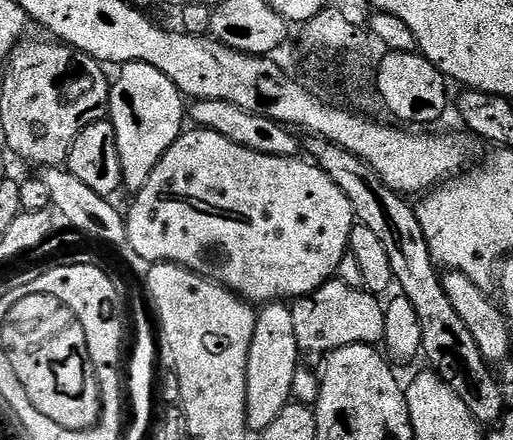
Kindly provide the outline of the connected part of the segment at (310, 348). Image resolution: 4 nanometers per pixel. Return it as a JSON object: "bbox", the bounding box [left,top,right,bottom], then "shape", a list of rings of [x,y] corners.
{"bbox":[292,278,385,357],"shape":[[[337,278],[322,284],[308,296],[295,299],[292,304],[292,323],[296,329],[299,353],[311,352],[312,355],[321,357],[349,344],[381,345],[385,338],[385,307],[383,301],[378,300],[381,299],[375,293],[368,292],[365,288],[353,289]]]}

